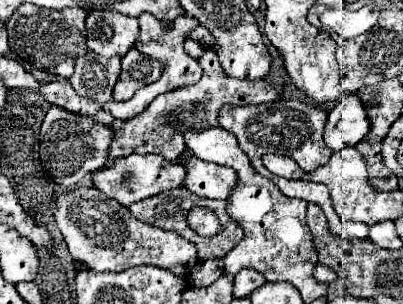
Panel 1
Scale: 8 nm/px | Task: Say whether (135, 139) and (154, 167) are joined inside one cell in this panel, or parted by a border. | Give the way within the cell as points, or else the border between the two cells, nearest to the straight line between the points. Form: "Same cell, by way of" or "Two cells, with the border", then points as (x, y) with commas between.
Two cells, with the border (103, 169), (114, 166), (114, 163), (119, 158), (132, 155), (156, 154), (165, 158), (165, 160), (177, 162)

